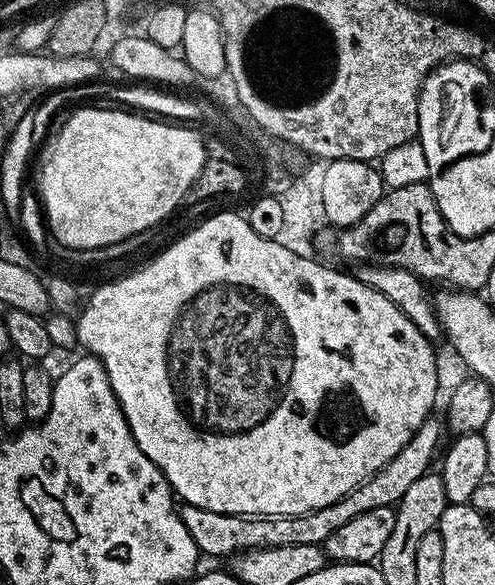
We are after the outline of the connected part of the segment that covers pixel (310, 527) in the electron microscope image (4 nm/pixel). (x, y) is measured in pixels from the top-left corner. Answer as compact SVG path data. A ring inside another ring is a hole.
M428 418L419 427L417 434L413 434L411 441L394 458L374 476L358 484L349 494L337 498L329 506L321 506L316 512L306 512L296 516L238 516L237 514L225 514L205 510L201 506L193 506L184 503L179 508L179 517L185 522L185 530L193 538L193 542L199 548L204 557L224 556L230 558L236 552L248 552L250 548L276 548L277 546L313 546L322 545L338 530L345 526L345 522L353 522L361 514L369 514L378 508L389 508L398 505L399 500L417 482L417 478L424 476L432 467L431 459L440 451L444 443L443 432L445 424L442 419ZM439 443L440 448L439 448ZM439 448L439 449L438 449Z

